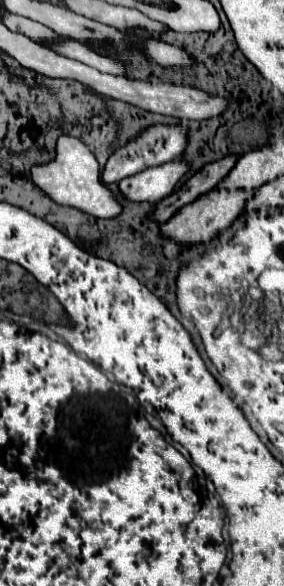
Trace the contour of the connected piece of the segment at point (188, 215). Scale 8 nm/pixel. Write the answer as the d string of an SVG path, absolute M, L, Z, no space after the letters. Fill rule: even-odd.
M212 188L206 194L200 194L194 202L182 206L164 226L164 234L168 234L168 238L176 238L178 242L184 244L196 244L196 242L208 242L212 240L220 230L228 228L234 218L244 210L246 202L252 200L256 194L256 190L244 190L244 188L230 188L230 190L222 190L222 188Z

